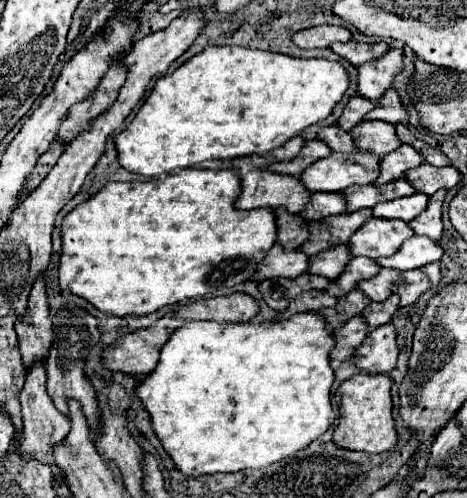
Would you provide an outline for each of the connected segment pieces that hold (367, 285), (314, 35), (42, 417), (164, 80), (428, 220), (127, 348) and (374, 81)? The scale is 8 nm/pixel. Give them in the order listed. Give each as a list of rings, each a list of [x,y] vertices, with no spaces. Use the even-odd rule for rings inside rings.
[[[381,269],[375,277],[359,283],[359,289],[369,295],[373,301],[385,301],[393,293],[393,287],[401,283],[401,271],[397,269]]]
[[[319,25],[311,29],[303,29],[293,35],[295,45],[299,47],[329,47],[333,41],[349,41],[353,39],[351,31],[347,27],[335,27],[335,25]]]
[[[33,367],[33,371],[29,371],[29,375],[25,375],[25,387],[21,391],[21,407],[23,407],[23,429],[19,439],[15,441],[17,453],[23,455],[25,459],[39,459],[41,463],[51,463],[53,467],[53,475],[55,477],[63,477],[61,469],[55,465],[55,459],[51,455],[51,445],[63,441],[63,437],[69,433],[71,429],[71,421],[69,415],[61,415],[61,411],[57,411],[57,407],[53,407],[53,401],[47,395],[47,371],[45,367]]]
[[[207,47],[199,55],[191,57],[189,61],[185,61],[171,75],[165,75],[165,77],[159,77],[157,79],[151,95],[145,99],[145,103],[137,111],[135,119],[129,123],[129,127],[125,131],[121,131],[115,137],[115,145],[117,145],[117,153],[119,153],[119,163],[127,171],[131,171],[131,173],[139,173],[143,177],[159,177],[163,173],[171,173],[175,169],[193,167],[193,165],[203,163],[203,161],[209,161],[209,159],[235,159],[235,157],[245,157],[245,155],[253,155],[253,153],[263,155],[263,153],[269,153],[269,151],[281,147],[291,137],[301,135],[307,127],[311,127],[311,125],[327,119],[333,113],[333,107],[343,99],[343,95],[345,95],[347,89],[349,89],[349,73],[347,73],[347,69],[339,61],[327,61],[327,59],[295,59],[295,57],[287,57],[287,55],[273,53],[273,51],[269,53],[269,51],[245,49],[245,47]]]
[[[449,189],[437,191],[437,195],[431,195],[427,209],[417,215],[413,221],[409,221],[409,227],[415,231],[415,235],[427,235],[435,241],[441,239],[443,235],[443,223],[441,223],[441,209],[443,209],[443,201]]]
[[[163,317],[147,329],[139,329],[117,339],[117,343],[107,347],[103,353],[105,367],[109,367],[111,371],[125,371],[135,377],[149,375],[159,363],[161,347],[167,343],[171,333],[185,321],[189,319]]]
[[[389,49],[381,59],[357,67],[359,87],[357,93],[377,101],[393,85],[395,77],[403,71],[403,49]]]

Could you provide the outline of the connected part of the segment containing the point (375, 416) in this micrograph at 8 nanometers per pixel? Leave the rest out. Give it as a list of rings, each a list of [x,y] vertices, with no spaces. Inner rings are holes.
[[[357,373],[341,387],[337,393],[341,395],[339,403],[339,425],[335,429],[333,441],[345,449],[381,453],[389,451],[397,445],[399,433],[395,429],[393,409],[391,409],[391,385],[393,379],[389,375],[365,375]]]

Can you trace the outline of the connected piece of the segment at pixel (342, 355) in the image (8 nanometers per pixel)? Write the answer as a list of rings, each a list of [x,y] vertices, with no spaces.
[[[363,315],[353,317],[339,331],[335,331],[337,345],[331,351],[331,357],[333,359],[339,359],[339,361],[351,359],[353,357],[353,351],[357,347],[361,347],[361,343],[363,343],[363,339],[365,339],[367,333],[369,333],[369,325],[365,323],[365,317]]]

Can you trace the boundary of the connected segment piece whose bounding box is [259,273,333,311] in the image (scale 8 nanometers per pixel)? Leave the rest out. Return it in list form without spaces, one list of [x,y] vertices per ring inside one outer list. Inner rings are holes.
[[[303,273],[295,279],[265,279],[259,283],[259,291],[271,309],[285,311],[285,307],[289,307],[297,295],[311,289],[327,289],[331,283],[333,281],[325,277]]]

